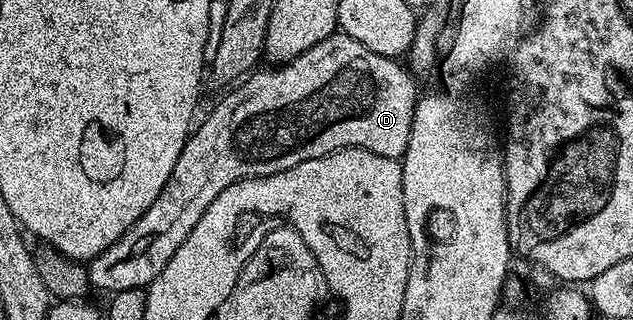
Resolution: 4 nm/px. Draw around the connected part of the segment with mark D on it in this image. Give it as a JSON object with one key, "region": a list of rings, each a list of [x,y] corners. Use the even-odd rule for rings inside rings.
{"region":[[[336,31],[329,39],[321,39],[321,43],[309,47],[309,51],[271,68],[275,70],[260,68],[238,87],[224,92],[227,94],[212,107],[211,114],[203,122],[200,120],[194,126],[185,147],[181,147],[173,175],[169,175],[165,187],[161,187],[161,195],[153,199],[153,207],[149,207],[149,211],[145,211],[145,215],[141,215],[141,219],[137,219],[137,223],[117,239],[117,243],[91,258],[87,274],[92,286],[96,290],[104,289],[107,295],[130,289],[146,290],[153,279],[165,271],[165,263],[173,259],[177,247],[189,239],[189,231],[193,231],[197,219],[209,211],[209,203],[213,203],[213,199],[233,183],[289,171],[289,167],[297,167],[297,163],[328,157],[339,149],[364,149],[382,157],[402,158],[413,131],[417,92],[416,78],[399,64],[398,60],[369,51],[369,47],[357,43],[357,39],[348,33]]]}

